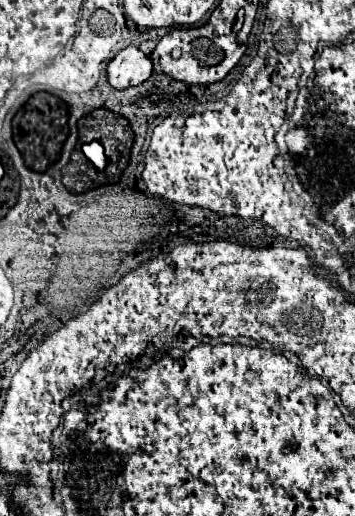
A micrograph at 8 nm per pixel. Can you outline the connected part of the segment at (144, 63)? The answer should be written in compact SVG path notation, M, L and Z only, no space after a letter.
M135 46L123 48L107 66L109 84L117 90L137 86L151 76L151 60Z

